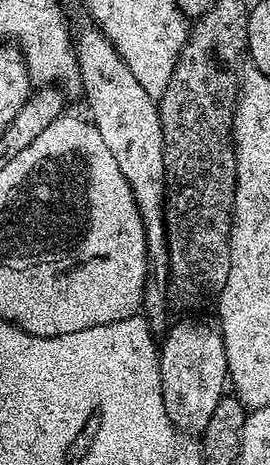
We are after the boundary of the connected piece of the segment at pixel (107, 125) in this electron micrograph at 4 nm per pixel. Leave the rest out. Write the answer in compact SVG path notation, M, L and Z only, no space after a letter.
M98 28L83 30L74 39L77 51L79 77L82 93L87 93L87 106L91 109L90 121L94 122L101 140L113 152L121 176L133 192L133 200L145 228L147 241L147 283L143 289L142 313L150 323L152 331L168 329L167 277L171 271L167 251L167 169L165 168L165 140L161 132L161 116L156 99L137 80L135 71L117 52L117 48Z

